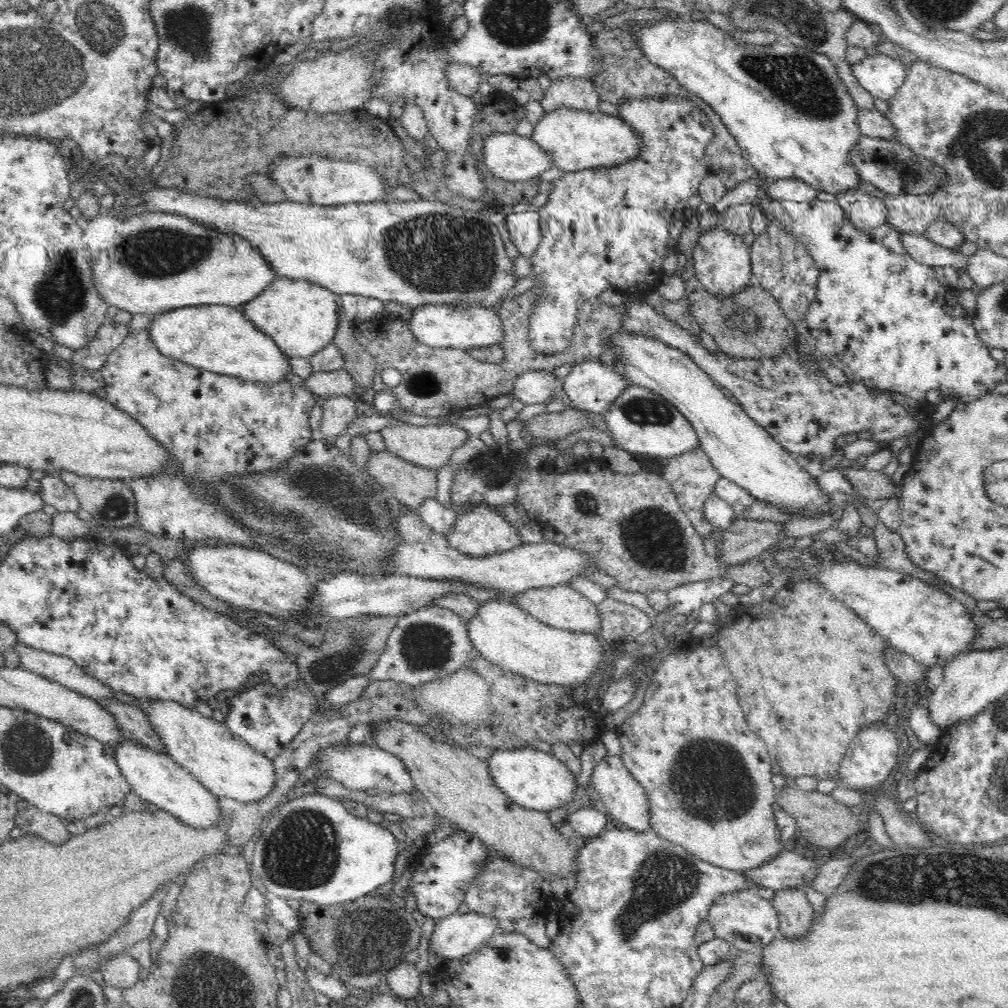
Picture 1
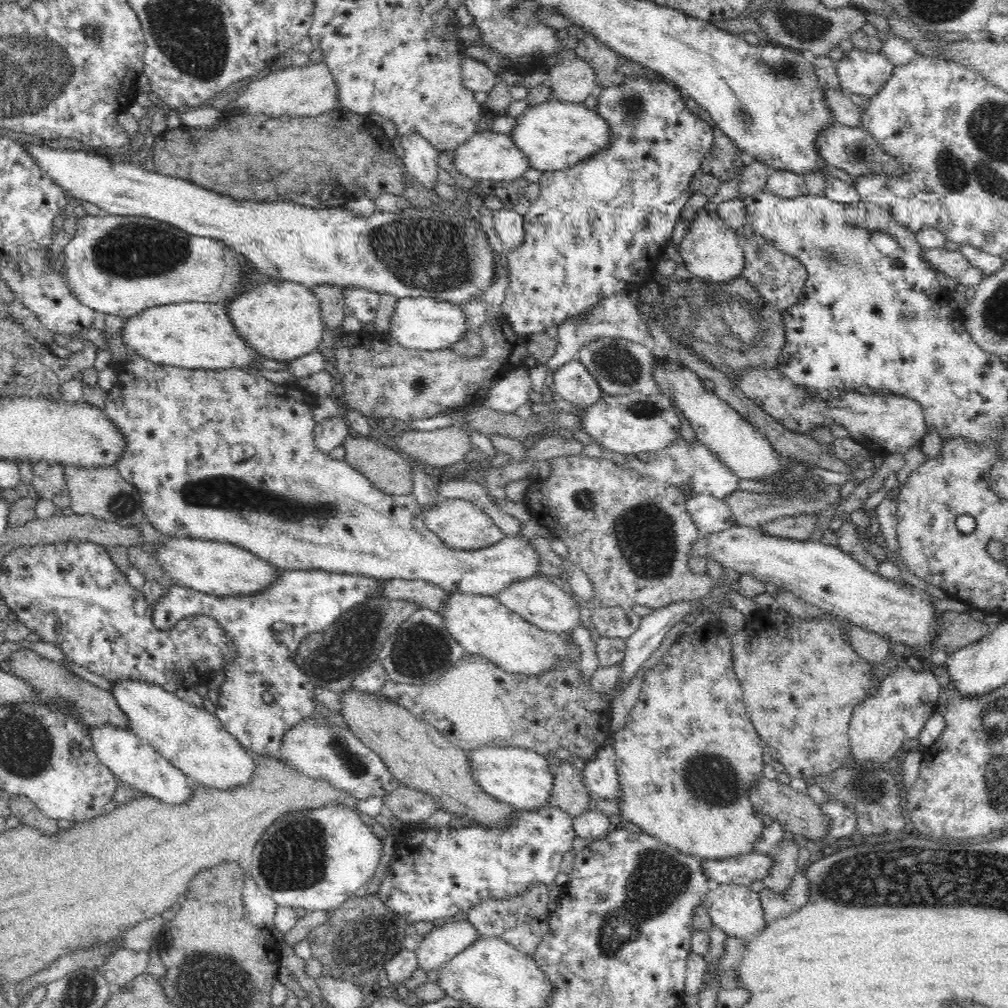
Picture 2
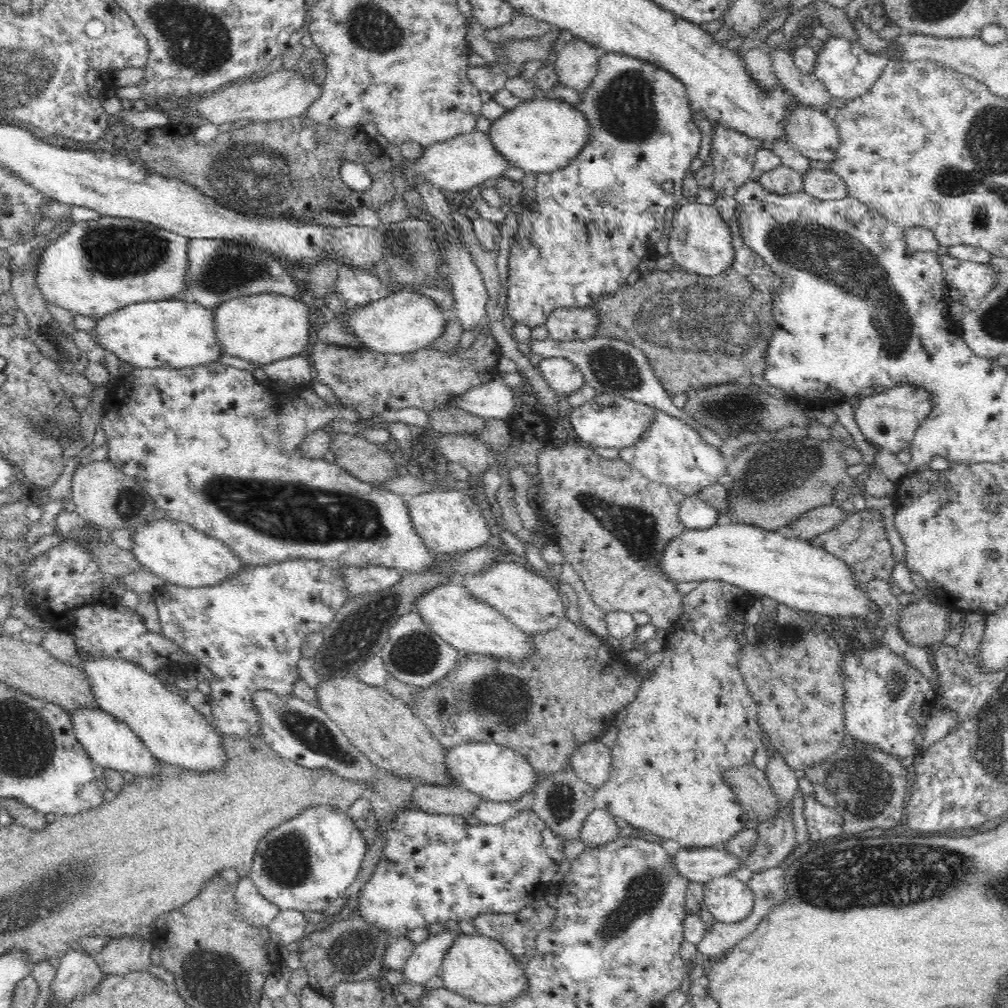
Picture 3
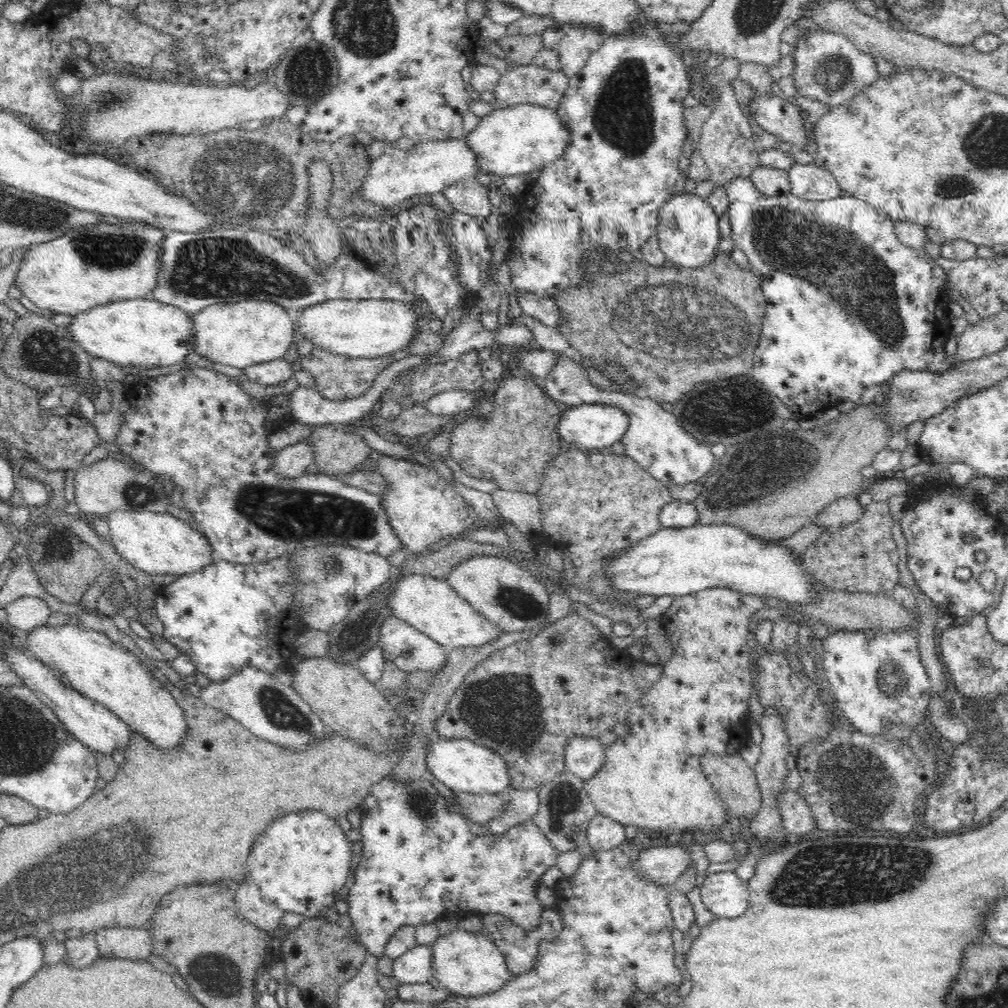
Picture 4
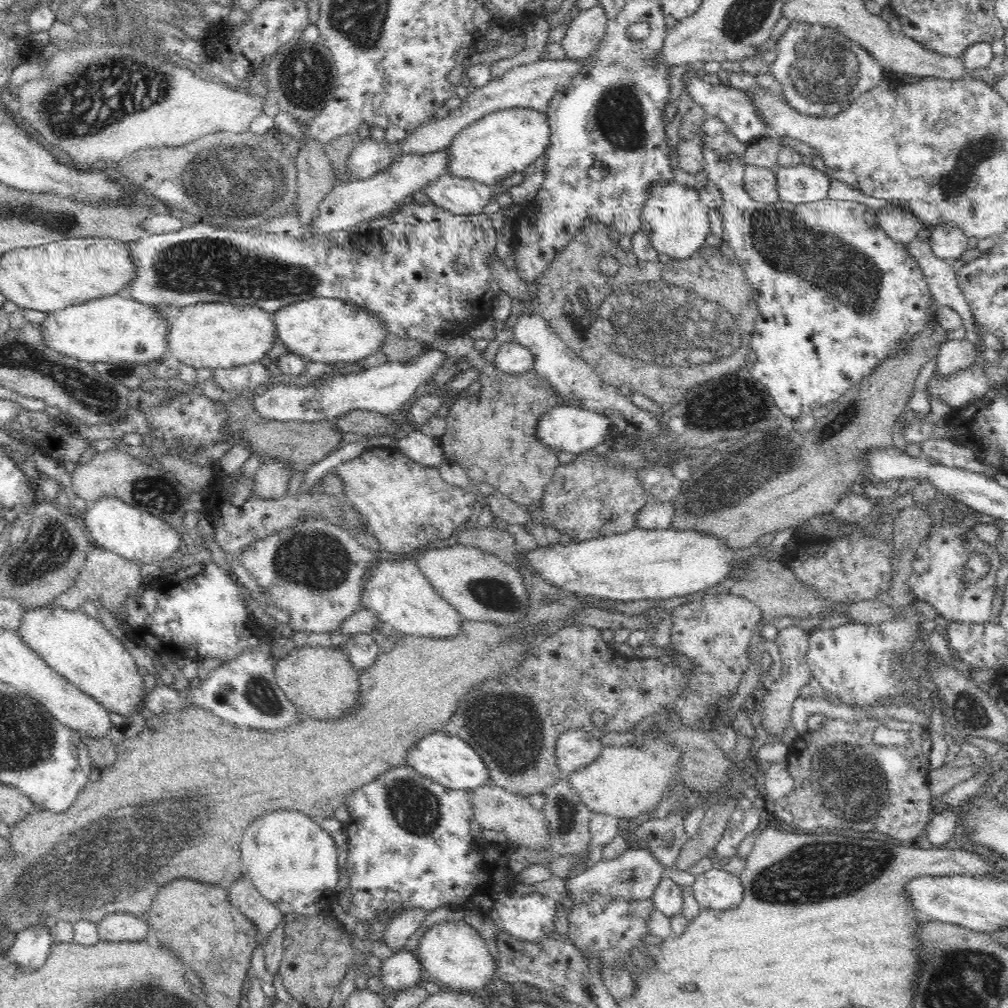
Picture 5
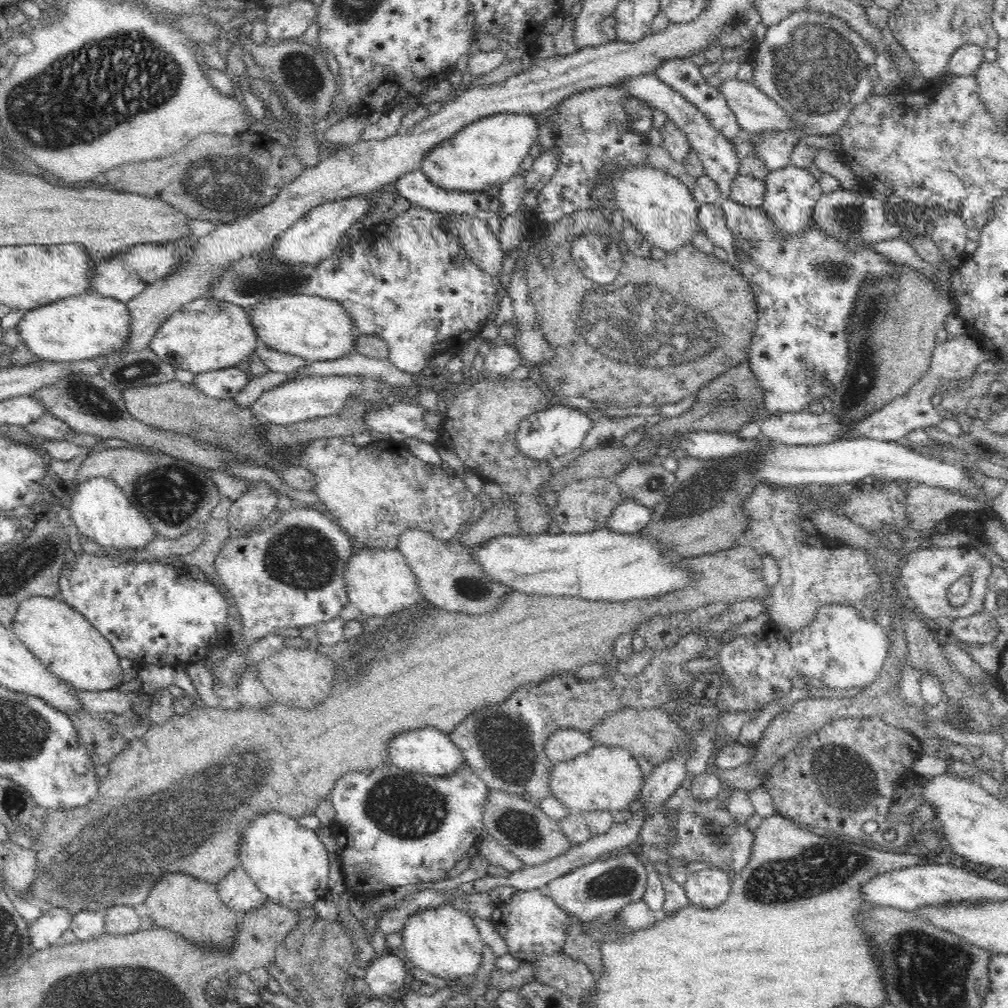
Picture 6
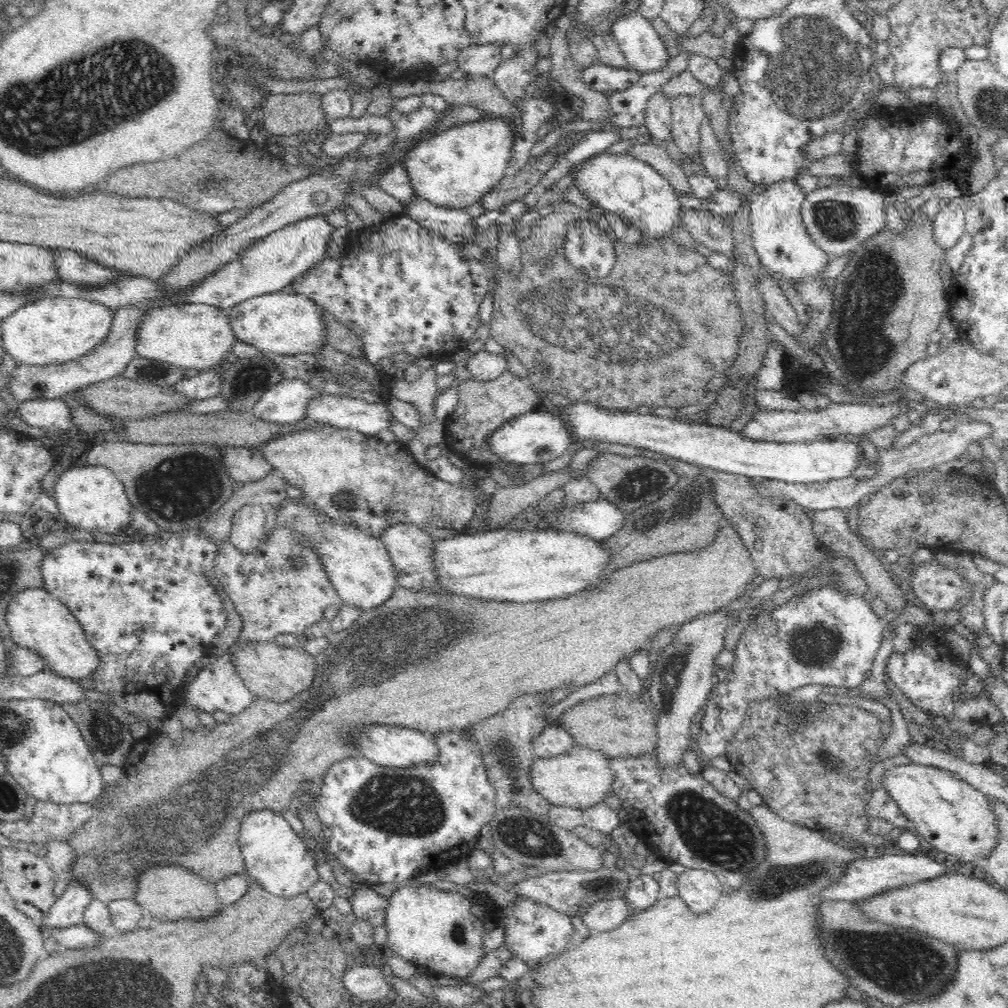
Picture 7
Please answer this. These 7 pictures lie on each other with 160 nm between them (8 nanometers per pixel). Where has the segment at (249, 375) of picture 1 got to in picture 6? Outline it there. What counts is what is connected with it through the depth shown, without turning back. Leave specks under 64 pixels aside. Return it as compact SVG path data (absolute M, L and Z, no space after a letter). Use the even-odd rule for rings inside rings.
M88 292L27 310L17 329L22 342L38 358L61 363L121 353L130 334L130 325L124 302Z

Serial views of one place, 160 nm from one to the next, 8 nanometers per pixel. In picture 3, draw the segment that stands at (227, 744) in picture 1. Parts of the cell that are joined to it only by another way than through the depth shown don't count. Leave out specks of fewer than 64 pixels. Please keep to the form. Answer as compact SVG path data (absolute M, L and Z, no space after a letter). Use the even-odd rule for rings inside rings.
M88 656L82 661L81 669L90 683L97 706L128 725L158 761L200 772L219 771L224 765L228 765L230 759L224 753L220 731L216 726L208 723L202 713L194 709L182 696L170 692L155 674L147 672L134 662L103 656Z

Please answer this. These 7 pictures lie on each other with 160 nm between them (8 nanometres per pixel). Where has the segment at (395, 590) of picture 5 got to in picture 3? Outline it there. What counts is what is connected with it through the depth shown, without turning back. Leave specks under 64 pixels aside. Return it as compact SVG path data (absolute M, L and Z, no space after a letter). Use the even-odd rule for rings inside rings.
M452 580L424 593L417 598L415 608L434 635L463 654L482 654L514 662L524 661L536 652L530 634L512 625L498 610L468 592L460 581Z

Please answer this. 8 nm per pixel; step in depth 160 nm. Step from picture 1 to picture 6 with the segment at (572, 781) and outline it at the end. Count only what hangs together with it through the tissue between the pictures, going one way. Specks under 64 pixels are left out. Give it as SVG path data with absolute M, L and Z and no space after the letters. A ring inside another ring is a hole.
M434 727L415 728L397 734L388 741L388 753L390 762L398 768L423 775L447 777L468 766L462 751L456 747L449 735Z

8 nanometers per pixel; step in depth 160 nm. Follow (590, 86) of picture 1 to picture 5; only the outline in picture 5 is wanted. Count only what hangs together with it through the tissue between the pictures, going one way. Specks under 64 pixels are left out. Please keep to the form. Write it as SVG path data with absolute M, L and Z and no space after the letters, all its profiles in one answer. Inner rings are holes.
M602 4L582 9L578 16L569 21L565 37L561 40L566 58L586 59L592 55L607 28L607 17Z

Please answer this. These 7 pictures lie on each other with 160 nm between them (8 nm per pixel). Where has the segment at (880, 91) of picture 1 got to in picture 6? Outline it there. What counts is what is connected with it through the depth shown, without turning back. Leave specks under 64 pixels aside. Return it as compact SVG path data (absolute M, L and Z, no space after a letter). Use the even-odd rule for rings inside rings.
M808 9L794 11L774 26L767 28L763 42L756 43L749 53L748 61L754 64L752 79L749 80L758 90L776 101L788 116L792 117L794 130L790 132L764 132L746 136L752 143L754 153L766 163L770 173L791 165L791 154L794 148L807 136L832 135L838 133L852 111L871 96L877 81L875 58L877 57L870 43L859 36L848 23L830 15L815 13Z

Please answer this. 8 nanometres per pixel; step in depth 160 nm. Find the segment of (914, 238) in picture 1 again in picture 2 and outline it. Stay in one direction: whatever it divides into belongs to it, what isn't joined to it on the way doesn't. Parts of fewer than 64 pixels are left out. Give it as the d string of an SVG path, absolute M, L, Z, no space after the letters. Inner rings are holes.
M922 248L924 259L938 272L965 287L978 287L985 275L976 269L961 253L960 249L950 251L946 248Z

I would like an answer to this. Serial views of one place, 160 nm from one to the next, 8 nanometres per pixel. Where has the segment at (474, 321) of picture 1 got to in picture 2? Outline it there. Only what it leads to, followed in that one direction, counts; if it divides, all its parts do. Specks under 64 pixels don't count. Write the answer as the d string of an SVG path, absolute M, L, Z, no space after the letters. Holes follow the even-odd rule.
M432 297L399 298L387 330L400 346L416 350L450 349L468 333L468 321L459 305Z

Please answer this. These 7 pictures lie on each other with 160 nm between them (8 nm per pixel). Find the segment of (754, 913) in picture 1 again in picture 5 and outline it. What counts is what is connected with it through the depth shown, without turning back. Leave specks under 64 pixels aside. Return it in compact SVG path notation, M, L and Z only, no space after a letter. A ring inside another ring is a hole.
M712 868L699 874L691 886L700 909L733 909L744 899L744 887L739 875L723 869Z

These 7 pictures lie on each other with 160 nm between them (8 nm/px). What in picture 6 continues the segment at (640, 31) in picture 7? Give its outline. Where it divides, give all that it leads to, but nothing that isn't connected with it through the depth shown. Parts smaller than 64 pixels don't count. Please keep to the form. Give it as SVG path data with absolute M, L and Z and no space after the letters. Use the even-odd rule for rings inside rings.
M674 57L668 59L655 68L655 75L700 110L708 118L714 129L724 135L728 141L738 141L746 137L745 133L742 134L742 129L740 129L734 113L724 100L723 94L717 88L706 83L706 77L700 72L700 67L690 58Z

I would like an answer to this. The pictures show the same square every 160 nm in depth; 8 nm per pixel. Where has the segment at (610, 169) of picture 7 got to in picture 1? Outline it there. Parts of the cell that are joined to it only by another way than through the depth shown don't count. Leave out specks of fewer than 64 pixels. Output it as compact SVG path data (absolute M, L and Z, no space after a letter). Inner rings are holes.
M718 226L702 231L697 244L692 251L694 279L697 279L706 291L714 295L733 295L754 283L750 247L744 244L743 237Z

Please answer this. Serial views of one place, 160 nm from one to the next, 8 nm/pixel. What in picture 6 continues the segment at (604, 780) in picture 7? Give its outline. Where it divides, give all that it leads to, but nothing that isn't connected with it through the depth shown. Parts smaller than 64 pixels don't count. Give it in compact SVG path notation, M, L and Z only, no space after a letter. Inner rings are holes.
M598 745L572 760L556 763L549 772L550 795L573 811L629 810L644 779L637 758L614 746Z

